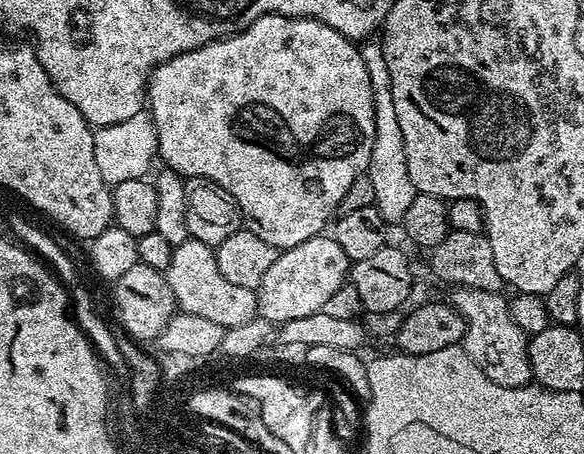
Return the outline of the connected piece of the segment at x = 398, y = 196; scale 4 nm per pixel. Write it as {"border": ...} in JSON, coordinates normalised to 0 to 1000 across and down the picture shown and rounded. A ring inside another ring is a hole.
{"border":[[[625,90],[616,101],[616,121],[620,141],[627,141],[627,159],[634,159],[634,185],[640,203],[640,326],[634,335],[634,361],[627,381],[640,405],[640,452],[654,467],[659,491],[683,491],[695,458],[702,458],[702,449],[712,438],[716,421],[695,370],[695,326],[688,282],[682,282],[682,247],[675,247],[668,150],[661,150],[658,104],[649,90]]]}

